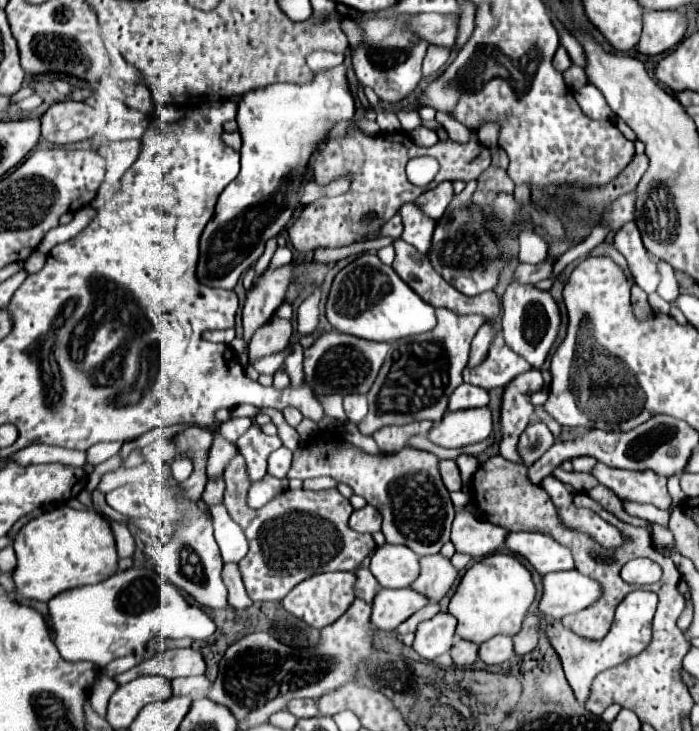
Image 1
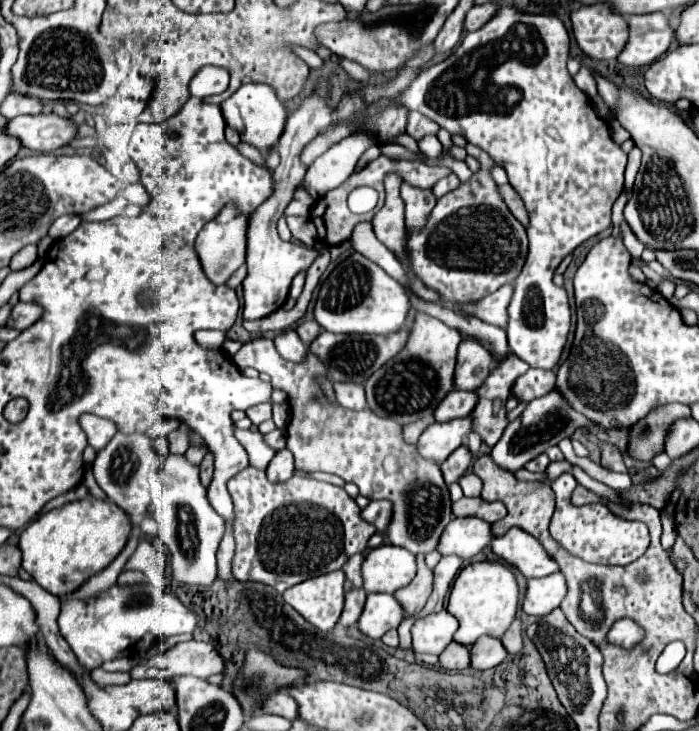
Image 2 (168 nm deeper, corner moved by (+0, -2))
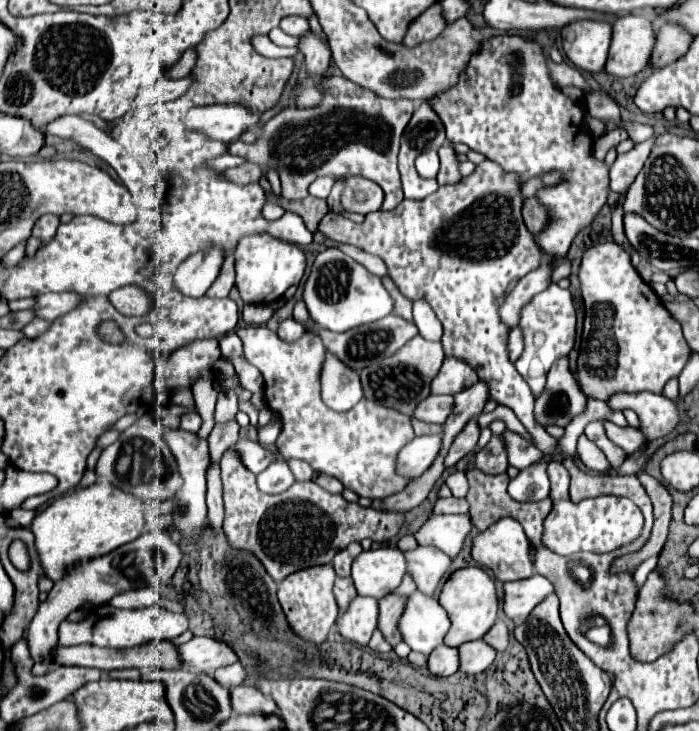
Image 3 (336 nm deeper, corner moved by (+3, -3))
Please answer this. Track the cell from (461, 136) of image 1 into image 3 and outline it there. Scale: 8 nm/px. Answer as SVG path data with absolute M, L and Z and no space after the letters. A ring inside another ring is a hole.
M485 160L477 166L477 170L471 176L461 178L457 184L451 186L439 186L439 190L423 200L403 200L397 204L397 208L383 212L371 212L365 216L363 224L355 224L339 214L329 212L319 222L319 230L345 244L353 244L361 248L367 254L379 256L385 266L389 278L397 284L403 296L407 296L411 302L415 300L427 300L437 314L437 318L443 324L443 350L445 356L455 356L463 362L467 362L477 376L487 384L489 396L513 408L521 424L531 434L533 444L541 452L551 452L551 444L555 440L541 428L541 424L533 416L533 396L531 388L527 388L527 382L519 372L515 370L515 364L509 360L507 354L507 338L509 338L509 326L501 322L499 318L499 304L505 300L505 296L515 288L515 284L531 270L539 268L543 260L543 250L537 246L535 238L529 234L527 226L523 224L523 200L521 194L523 180L515 172L503 170L499 164Z

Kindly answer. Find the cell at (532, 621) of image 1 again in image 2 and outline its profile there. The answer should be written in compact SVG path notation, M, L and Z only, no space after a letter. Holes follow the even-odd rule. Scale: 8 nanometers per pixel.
M516 619L516 621L510 625L510 631L506 631L506 635L502 637L502 643L504 643L504 647L506 647L506 651L508 651L510 655L522 651L522 633L524 633L524 631L522 631L522 621Z

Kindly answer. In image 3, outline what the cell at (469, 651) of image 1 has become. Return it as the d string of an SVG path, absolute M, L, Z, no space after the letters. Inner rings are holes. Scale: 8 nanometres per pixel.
M437 646L427 660L427 668L433 676L451 676L459 670L459 652L451 646Z

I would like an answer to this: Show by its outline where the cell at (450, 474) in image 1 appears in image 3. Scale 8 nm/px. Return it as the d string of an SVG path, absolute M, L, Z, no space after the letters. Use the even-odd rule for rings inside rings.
M477 418L469 420L467 426L457 434L457 438L455 438L453 444L451 444L451 452L449 452L447 458L445 458L445 466L447 466L447 468L455 466L465 454L469 454L469 452L475 450L479 432L481 432L481 428L479 428L479 424L477 424Z

